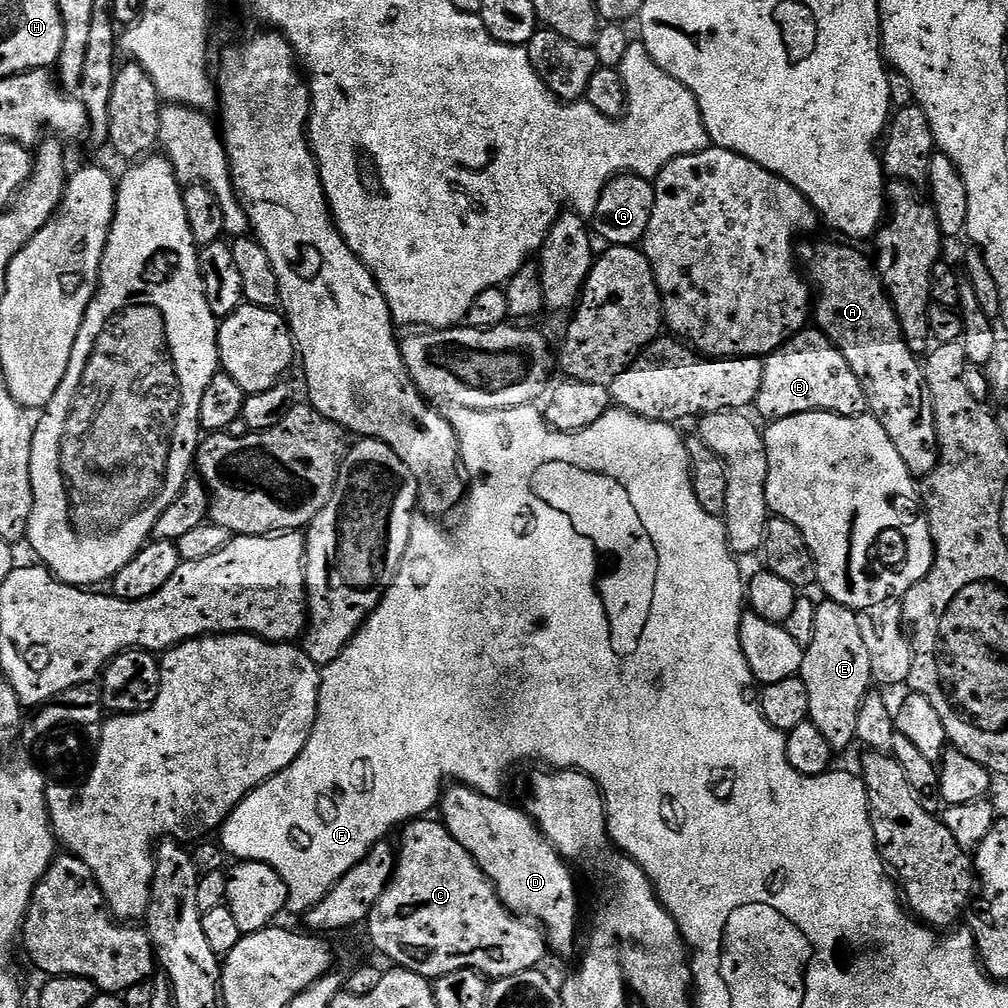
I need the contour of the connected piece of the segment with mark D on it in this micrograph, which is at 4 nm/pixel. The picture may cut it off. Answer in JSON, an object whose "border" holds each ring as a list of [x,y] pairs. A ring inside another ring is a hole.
{"border":[[[452,786],[443,793],[438,812],[450,834],[458,838],[458,843],[491,880],[504,905],[511,912],[531,918],[542,926],[549,949],[560,956],[568,956],[575,948],[577,951],[576,927],[580,924],[580,896],[576,893],[573,869],[560,857],[556,847],[549,844],[539,824],[520,808],[513,808],[504,798],[487,796],[473,788]]]}

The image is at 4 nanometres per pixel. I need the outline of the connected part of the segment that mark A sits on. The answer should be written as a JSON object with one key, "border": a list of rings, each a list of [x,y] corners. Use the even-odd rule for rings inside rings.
{"border":[[[847,243],[844,244],[806,244],[799,247],[798,256],[806,269],[807,279],[815,287],[816,284],[820,287],[820,293],[817,291],[814,296],[815,327],[838,349],[842,358],[850,362],[854,378],[864,384],[868,412],[880,423],[882,430],[890,434],[890,442],[894,442],[894,450],[898,450],[902,462],[906,462],[906,470],[910,470],[914,478],[929,476],[936,468],[940,447],[934,426],[934,402],[930,398],[930,386],[926,386],[924,365],[906,342],[904,331],[898,322],[898,314],[890,302],[884,283],[876,273],[873,261],[869,257],[867,260],[862,253],[847,248],[852,247]]]}

